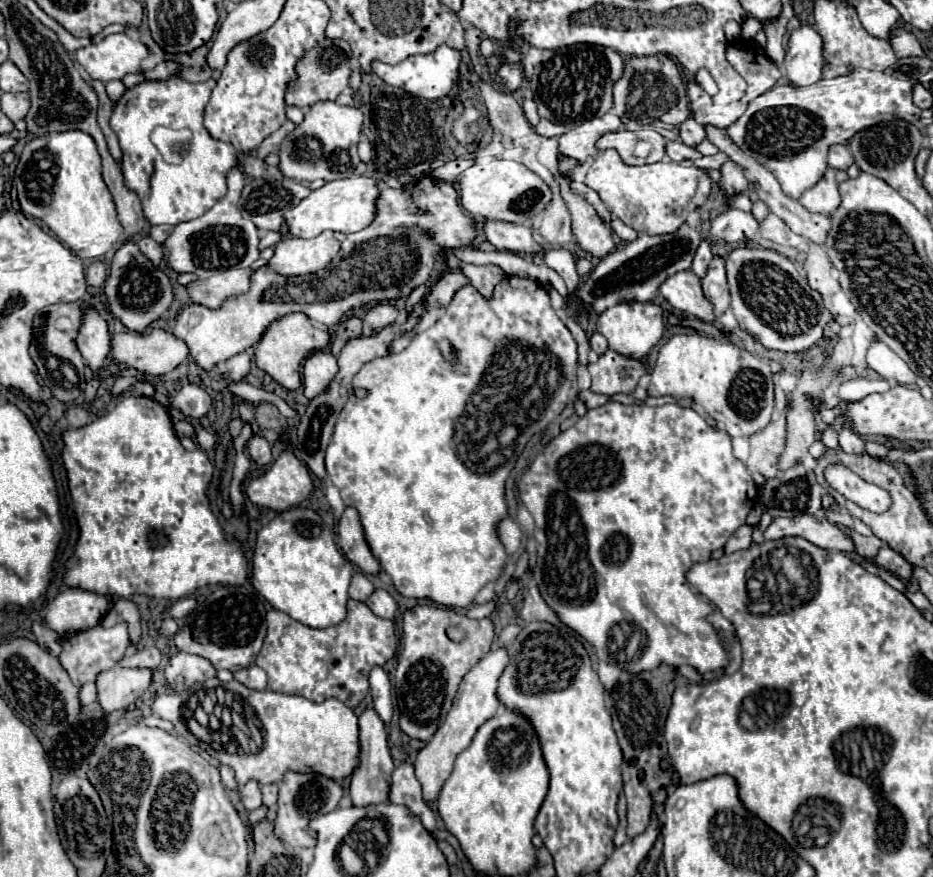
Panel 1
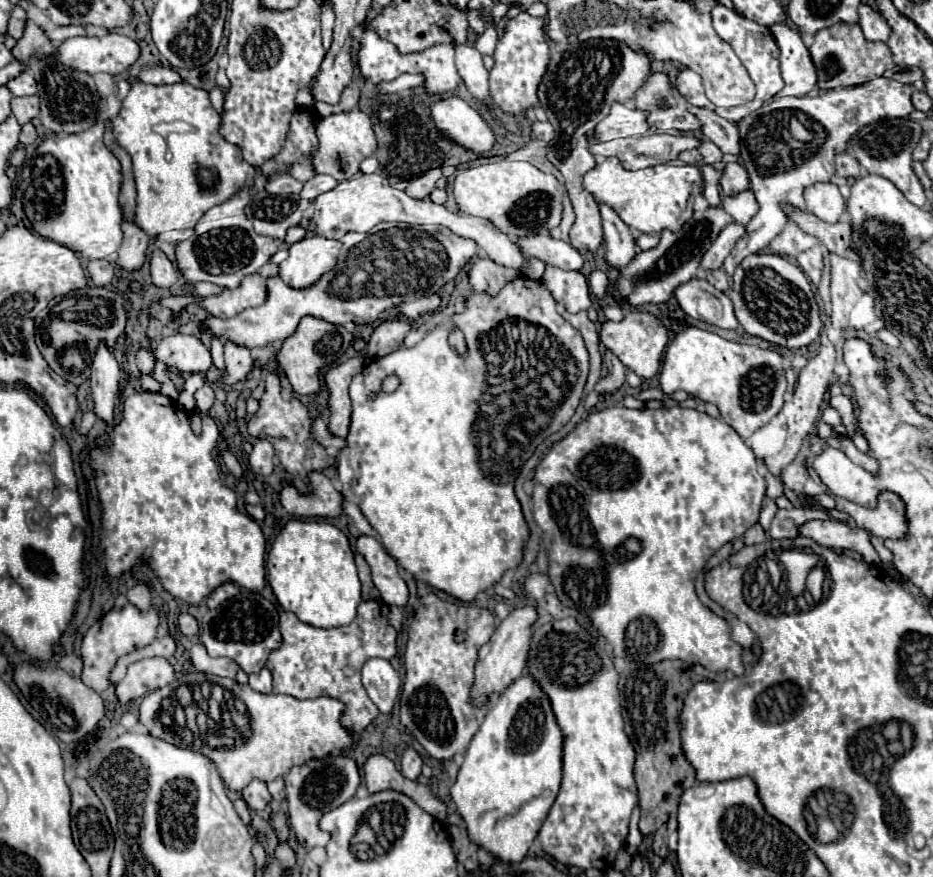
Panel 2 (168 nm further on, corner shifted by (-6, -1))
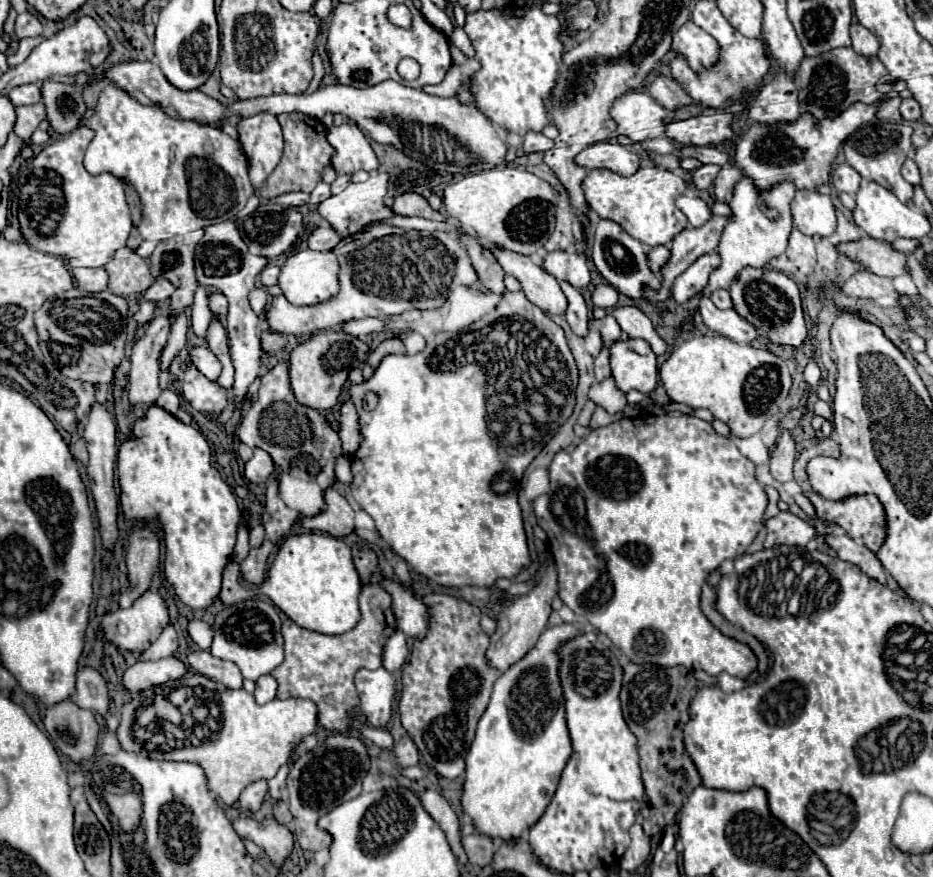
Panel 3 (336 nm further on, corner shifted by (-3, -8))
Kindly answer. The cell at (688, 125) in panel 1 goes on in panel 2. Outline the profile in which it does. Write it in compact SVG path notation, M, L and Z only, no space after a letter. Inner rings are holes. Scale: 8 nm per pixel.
M703 139L703 141L701 141L699 153L703 155L703 165L713 165L713 163L719 163L719 161L721 161L721 157L723 157L721 149L719 149L717 145L713 145L711 141L707 141L707 139Z

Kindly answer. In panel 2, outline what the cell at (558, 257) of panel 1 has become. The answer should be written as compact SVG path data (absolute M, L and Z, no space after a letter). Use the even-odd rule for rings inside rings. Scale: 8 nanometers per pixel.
M547 265L541 281L551 291L553 299L561 303L569 313L587 311L591 307L589 285L581 273Z

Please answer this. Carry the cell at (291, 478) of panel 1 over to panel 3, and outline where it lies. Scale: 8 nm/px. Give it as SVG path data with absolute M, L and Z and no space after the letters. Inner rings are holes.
M334 488L324 490L326 510L318 516L302 518L302 526L308 530L320 530L334 538L344 538L354 530L354 510L348 500Z

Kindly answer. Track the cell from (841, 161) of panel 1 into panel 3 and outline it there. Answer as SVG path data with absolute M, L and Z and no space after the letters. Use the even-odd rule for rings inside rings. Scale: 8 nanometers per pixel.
M838 164L832 170L832 186L838 192L856 194L858 186L860 186L860 174L852 166L848 166L848 164Z

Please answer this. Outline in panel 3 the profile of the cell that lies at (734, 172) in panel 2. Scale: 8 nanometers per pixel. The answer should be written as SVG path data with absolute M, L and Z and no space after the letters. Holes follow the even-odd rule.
M728 166L728 168L722 168L718 172L718 178L714 182L714 196L718 202L730 202L732 200L732 190L734 190L734 184L742 180L742 172L736 168L736 166Z

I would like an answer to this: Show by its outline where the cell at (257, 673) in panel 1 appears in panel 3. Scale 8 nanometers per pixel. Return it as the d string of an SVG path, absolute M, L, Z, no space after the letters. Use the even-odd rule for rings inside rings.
M266 674L266 676L260 676L258 680L256 680L256 690L254 690L254 698L256 698L256 702L258 704L266 704L266 702L270 702L270 700L274 700L276 698L276 680L270 676L270 674Z

